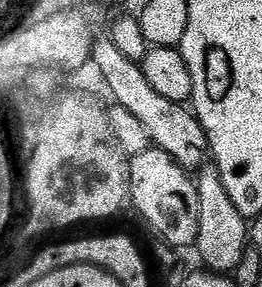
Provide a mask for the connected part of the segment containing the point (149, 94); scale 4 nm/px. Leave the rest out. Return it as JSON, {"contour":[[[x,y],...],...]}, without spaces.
{"contour":[[[110,38],[97,39],[92,49],[91,63],[96,66],[115,99],[113,101],[133,113],[148,132],[151,143],[167,152],[184,170],[196,172],[203,169],[208,160],[208,138],[195,113],[185,105],[166,100],[150,88],[143,67],[122,56]]]}

